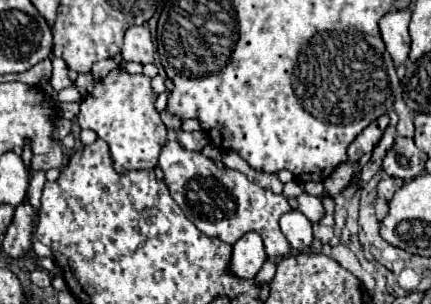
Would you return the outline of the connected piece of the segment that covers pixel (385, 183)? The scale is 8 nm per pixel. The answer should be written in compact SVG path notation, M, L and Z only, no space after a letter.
M384 177L378 183L378 197L384 201L390 201L394 197L394 193L404 185L402 179L394 179L394 177Z

